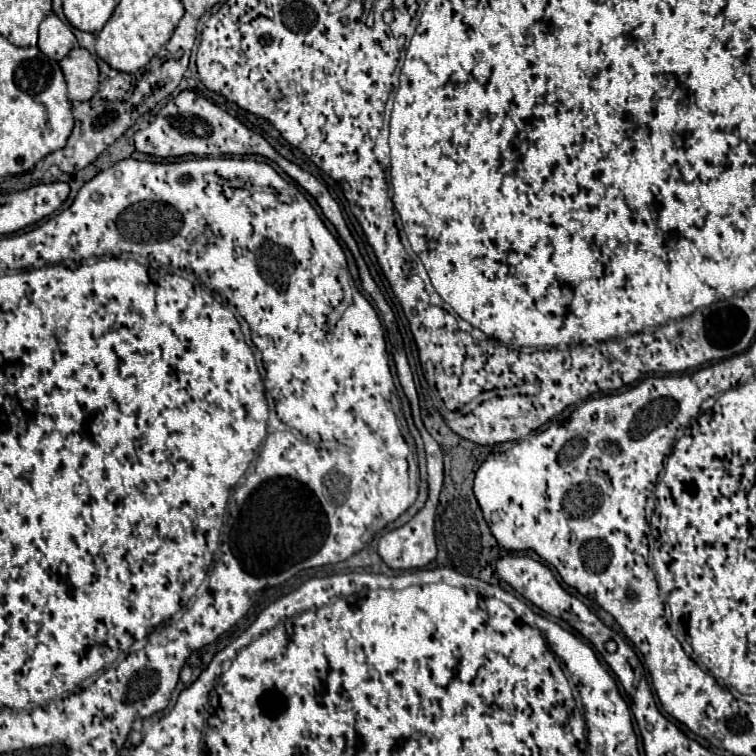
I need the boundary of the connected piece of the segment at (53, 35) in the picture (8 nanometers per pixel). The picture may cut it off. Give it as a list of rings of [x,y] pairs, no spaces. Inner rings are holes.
[[[51,13],[43,19],[43,23],[39,27],[39,49],[47,57],[59,61],[75,45],[77,45],[77,39],[75,39],[73,31],[55,13]]]

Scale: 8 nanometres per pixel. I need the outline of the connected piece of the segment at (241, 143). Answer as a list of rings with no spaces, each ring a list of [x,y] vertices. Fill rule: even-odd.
[[[181,91],[175,99],[167,101],[165,107],[161,107],[161,111],[155,115],[155,119],[145,127],[145,129],[139,129],[135,133],[135,147],[137,151],[141,153],[147,153],[147,155],[153,155],[153,157],[181,157],[181,155],[263,155],[263,157],[269,157],[271,161],[275,161],[291,179],[295,179],[309,195],[315,197],[315,201],[319,203],[319,207],[323,209],[323,215],[335,225],[337,233],[341,235],[341,239],[347,243],[347,247],[351,249],[355,261],[357,261],[357,267],[359,267],[359,275],[361,275],[361,285],[363,289],[371,295],[371,299],[377,303],[385,323],[389,323],[387,327],[395,327],[393,323],[393,313],[385,301],[385,297],[381,295],[379,287],[375,285],[375,281],[371,279],[369,275],[369,269],[359,253],[359,247],[355,243],[355,239],[351,237],[351,231],[347,229],[345,225],[345,219],[341,215],[341,209],[339,205],[333,201],[333,197],[329,195],[327,187],[321,185],[311,173],[303,171],[301,167],[297,167],[295,163],[287,161],[285,157],[281,157],[259,133],[247,129],[239,119],[235,119],[233,115],[229,115],[227,111],[219,109],[217,105],[213,105],[211,101],[207,101],[205,97],[199,97],[195,95],[193,91]]]

